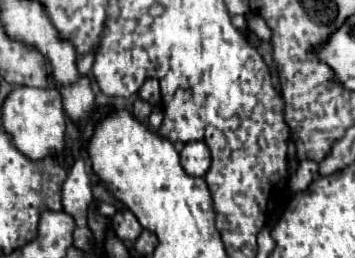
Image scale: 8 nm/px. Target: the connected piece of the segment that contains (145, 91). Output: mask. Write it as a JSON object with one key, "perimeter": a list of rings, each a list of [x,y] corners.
{"perimeter":[[[148,79],[142,89],[138,91],[140,97],[144,97],[146,101],[152,101],[152,105],[160,105],[162,103],[162,93],[160,93],[160,85],[156,79]]]}

